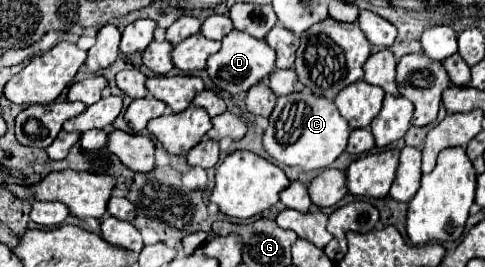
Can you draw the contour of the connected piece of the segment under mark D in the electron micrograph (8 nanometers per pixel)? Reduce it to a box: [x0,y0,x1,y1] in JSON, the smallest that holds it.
[206,30,276,98]

